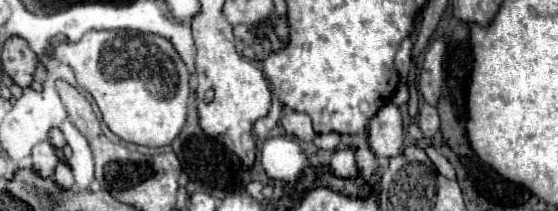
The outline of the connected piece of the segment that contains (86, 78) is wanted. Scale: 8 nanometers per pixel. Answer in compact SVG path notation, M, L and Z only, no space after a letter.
M88 31L78 43L58 43L50 55L74 69L78 85L94 97L104 123L122 141L146 147L164 147L170 145L182 131L190 95L188 71L172 43L164 37L140 31Z

